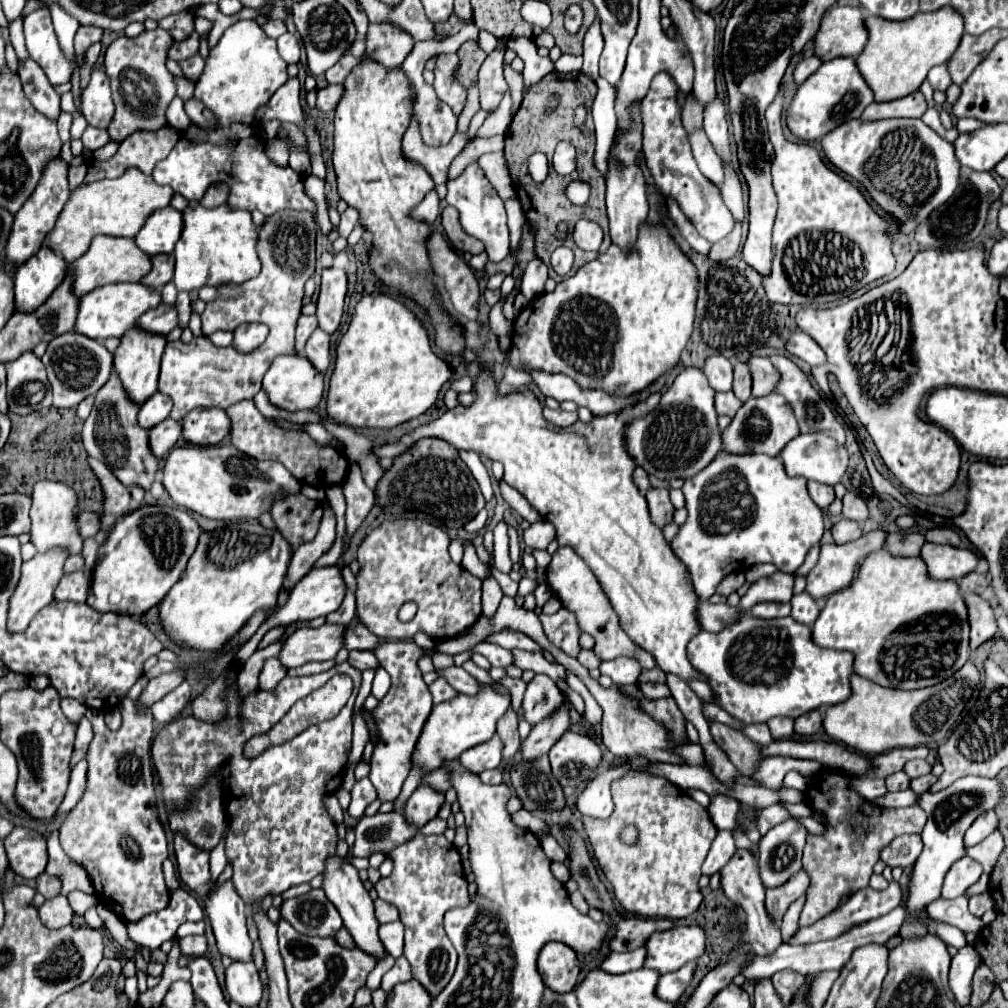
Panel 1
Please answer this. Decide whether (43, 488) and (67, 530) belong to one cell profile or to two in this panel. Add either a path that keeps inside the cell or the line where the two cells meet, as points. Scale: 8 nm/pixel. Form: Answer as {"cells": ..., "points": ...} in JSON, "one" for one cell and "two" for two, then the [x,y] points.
{"cells":"one","points":[[65,522]]}

